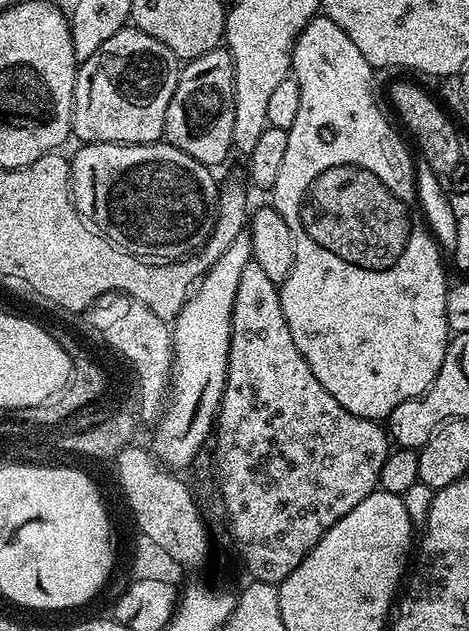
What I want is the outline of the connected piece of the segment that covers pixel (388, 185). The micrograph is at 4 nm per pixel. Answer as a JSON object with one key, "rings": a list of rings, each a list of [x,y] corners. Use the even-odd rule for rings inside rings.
{"rings":[[[316,16],[302,29],[294,45],[292,76],[300,84],[300,108],[296,111],[296,120],[288,130],[288,153],[280,167],[280,176],[276,176],[276,184],[272,191],[272,205],[284,216],[294,241],[294,263],[292,272],[288,272],[288,280],[280,284],[280,304],[284,308],[284,320],[288,324],[288,332],[292,332],[292,340],[296,340],[296,348],[308,360],[308,368],[324,384],[326,391],[338,401],[345,410],[358,418],[375,420],[389,419],[390,414],[404,400],[421,398],[427,388],[436,380],[436,372],[440,372],[440,364],[444,364],[444,352],[448,348],[452,331],[446,315],[446,270],[442,267],[444,254],[439,249],[437,240],[430,233],[425,216],[418,202],[418,190],[415,182],[415,159],[410,159],[402,138],[390,127],[388,119],[382,115],[378,107],[378,98],[374,95],[375,71],[360,56],[360,48],[348,40],[344,28],[331,18]]]}

